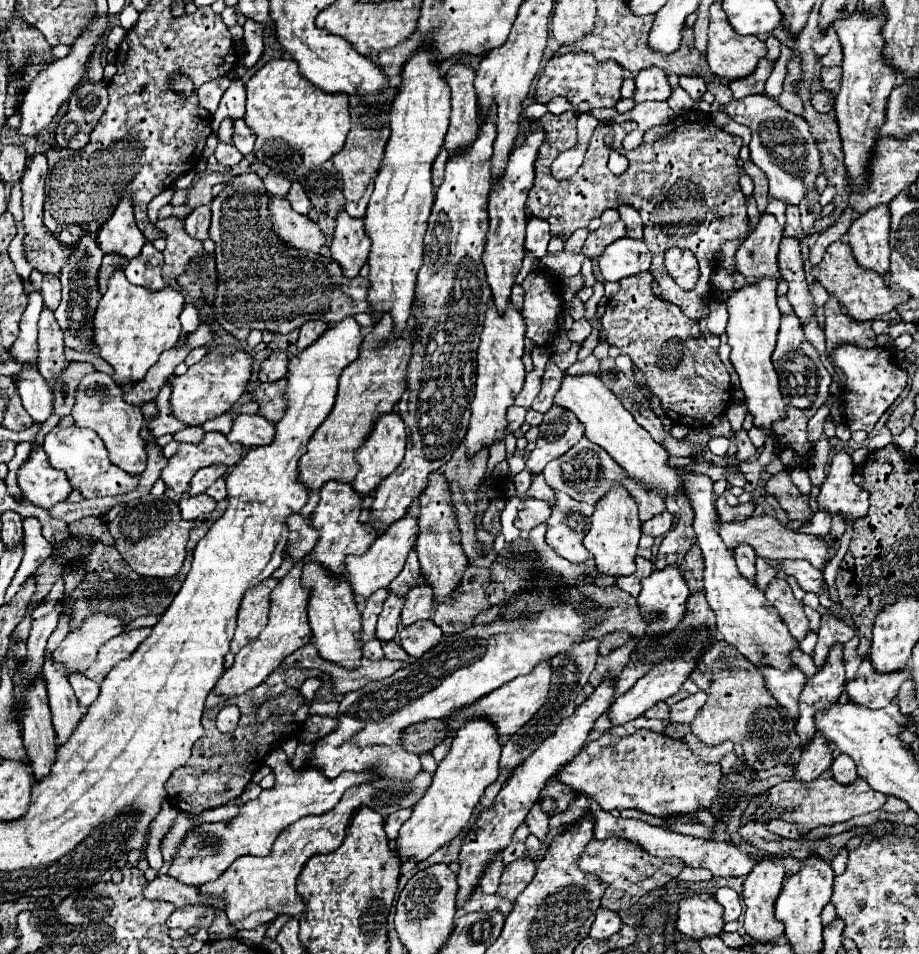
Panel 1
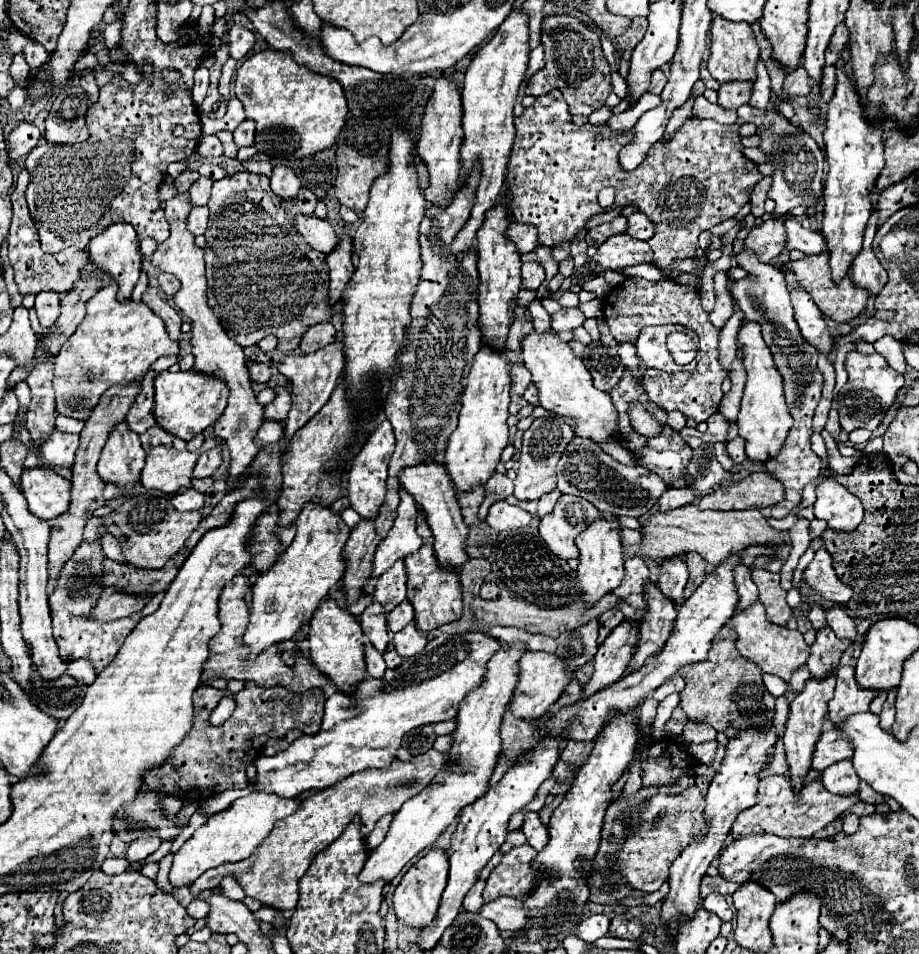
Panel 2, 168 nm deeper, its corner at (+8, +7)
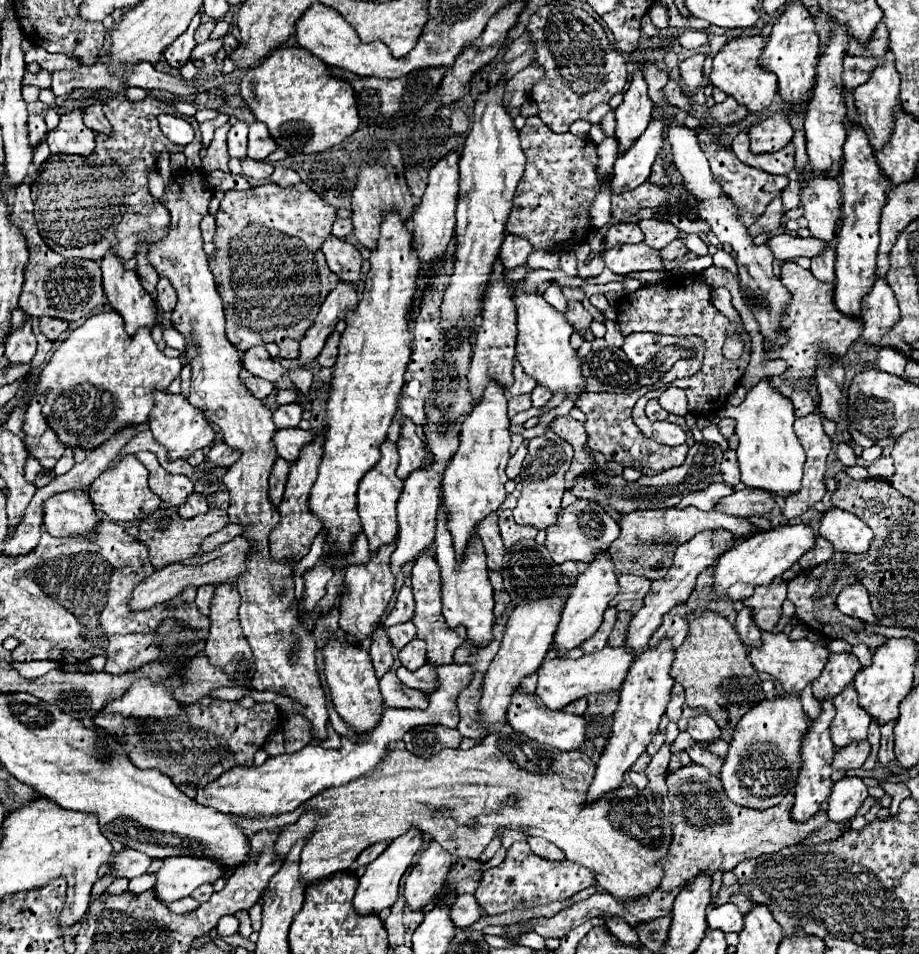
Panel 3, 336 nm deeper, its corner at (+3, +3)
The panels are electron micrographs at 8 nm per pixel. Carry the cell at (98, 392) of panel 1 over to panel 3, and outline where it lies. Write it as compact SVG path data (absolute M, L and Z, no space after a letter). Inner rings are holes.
M122 455L114 467L100 473L100 477L90 485L90 499L96 511L106 513L112 521L118 523L144 519L162 505L158 495L154 495L148 487L148 469L134 455Z

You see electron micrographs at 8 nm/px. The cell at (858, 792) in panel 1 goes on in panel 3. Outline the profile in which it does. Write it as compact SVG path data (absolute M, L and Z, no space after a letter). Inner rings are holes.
M690 765L668 773L666 783L674 811L672 845L666 859L660 861L660 867L664 867L664 879L660 883L662 891L674 891L682 887L700 871L732 871L744 859L764 853L778 853L782 847L798 845L830 821L828 811L822 809L814 815L814 819L808 819L808 823L796 823L790 815L794 803L792 793L784 795L784 799L776 807L770 807L766 811L738 807L724 795L720 779L700 765Z

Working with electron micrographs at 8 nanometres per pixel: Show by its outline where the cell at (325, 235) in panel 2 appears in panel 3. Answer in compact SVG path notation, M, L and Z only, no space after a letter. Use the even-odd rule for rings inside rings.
M330 235L324 243L322 243L322 251L326 255L328 267L342 279L342 281L350 281L354 285L358 285L362 281L362 255L360 251L348 243L346 239L334 237Z

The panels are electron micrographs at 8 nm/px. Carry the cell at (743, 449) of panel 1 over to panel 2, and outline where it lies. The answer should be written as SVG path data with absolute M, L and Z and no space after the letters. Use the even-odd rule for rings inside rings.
M715 413L707 419L707 431L703 433L705 441L709 443L717 443L717 441L725 441L725 435L727 435L727 429L729 429L729 421L721 415L721 413Z

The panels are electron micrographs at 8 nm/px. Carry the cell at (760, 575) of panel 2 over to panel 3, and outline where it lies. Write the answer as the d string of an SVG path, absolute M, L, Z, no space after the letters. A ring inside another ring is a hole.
M776 577L768 587L756 587L754 595L742 603L754 609L754 621L760 629L772 631L782 617L782 603L786 599L786 581Z

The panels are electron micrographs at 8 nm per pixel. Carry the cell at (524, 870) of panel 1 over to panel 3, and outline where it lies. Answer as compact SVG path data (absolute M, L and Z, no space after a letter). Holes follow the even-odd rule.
M518 841L508 849L506 859L498 867L492 867L484 873L480 887L474 895L480 903L480 907L488 915L498 915L520 903L534 907L534 905L544 905L550 901L562 901L592 885L596 885L596 879L590 869L570 863L566 859L564 861L540 859L536 853L532 853L532 849L528 847L526 841Z

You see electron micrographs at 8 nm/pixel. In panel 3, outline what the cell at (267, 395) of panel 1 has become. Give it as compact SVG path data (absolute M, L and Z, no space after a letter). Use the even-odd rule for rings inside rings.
M288 403L288 405L280 405L274 411L274 423L278 429L284 427L296 427L302 419L302 409L298 403Z

